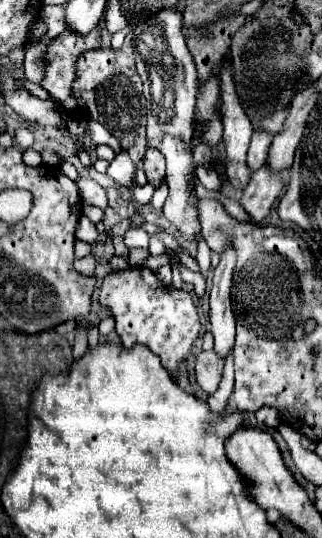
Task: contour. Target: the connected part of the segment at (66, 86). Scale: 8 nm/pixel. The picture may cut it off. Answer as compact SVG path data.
M64 28L64 32L60 32L60 36L56 36L50 44L48 44L48 66L46 66L46 76L42 80L42 86L60 100L64 110L74 112L78 108L72 90L72 80L74 80L74 64L76 58L84 52L90 50L92 46L100 44L100 34L98 28L94 28L94 32L90 32L88 36L78 36L68 32L68 28Z

